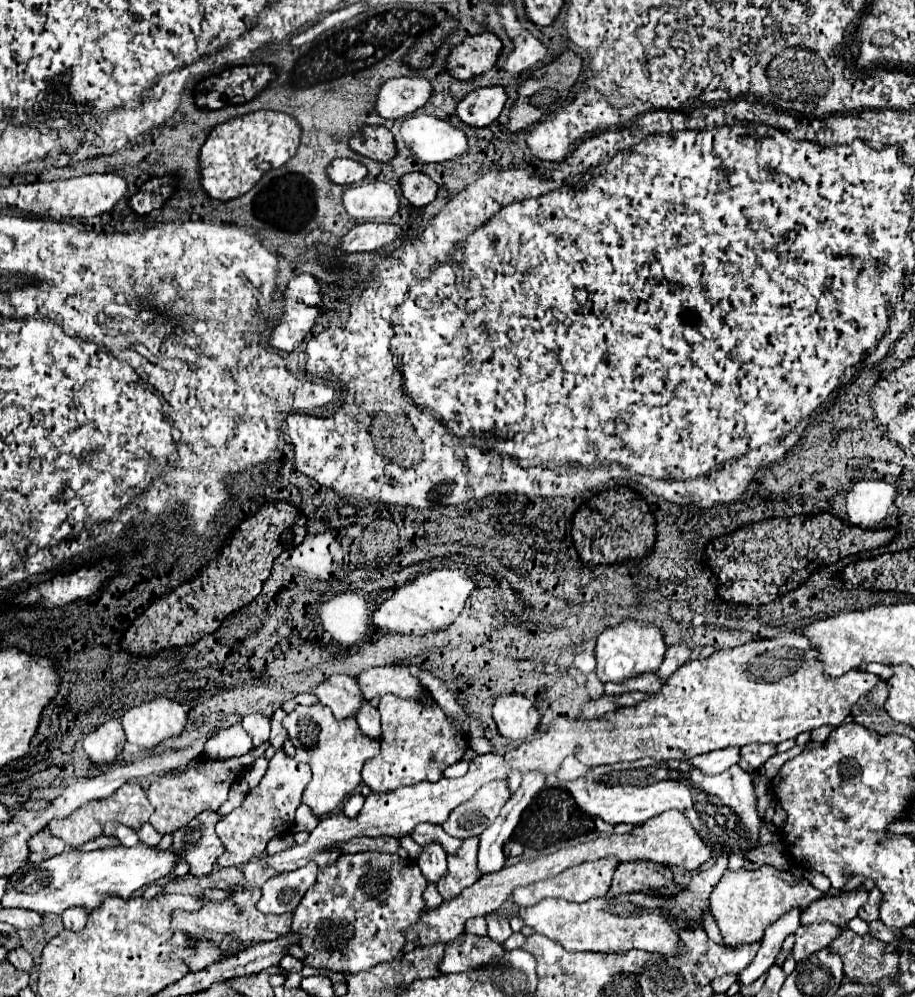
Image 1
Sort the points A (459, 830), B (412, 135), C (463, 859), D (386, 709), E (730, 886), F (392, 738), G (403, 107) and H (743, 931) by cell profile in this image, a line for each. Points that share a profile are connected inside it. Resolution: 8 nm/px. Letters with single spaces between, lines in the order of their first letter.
A
B
C
D F
E H
G

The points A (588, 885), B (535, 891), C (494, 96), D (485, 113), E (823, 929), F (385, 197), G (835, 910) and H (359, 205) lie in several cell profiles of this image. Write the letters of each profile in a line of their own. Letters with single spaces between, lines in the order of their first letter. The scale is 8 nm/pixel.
A B
C D
E
F H
G

